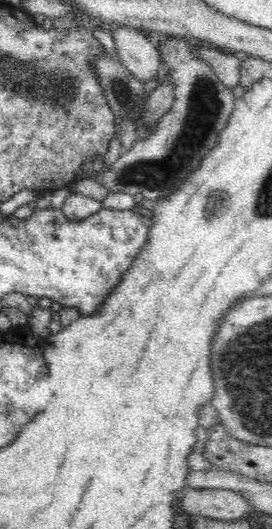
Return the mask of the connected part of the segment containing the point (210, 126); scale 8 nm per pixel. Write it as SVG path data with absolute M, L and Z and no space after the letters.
M172 36L166 41L160 41L161 60L166 61L169 67L167 79L175 86L173 105L158 121L149 139L135 141L128 153L121 154L108 170L98 175L96 181L111 193L122 191L133 196L141 193L154 202L171 195L217 145L219 134L229 121L236 98L233 90L219 79L211 65L192 53L198 43L193 41L190 45L189 39Z

